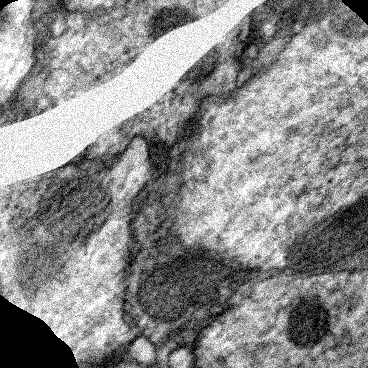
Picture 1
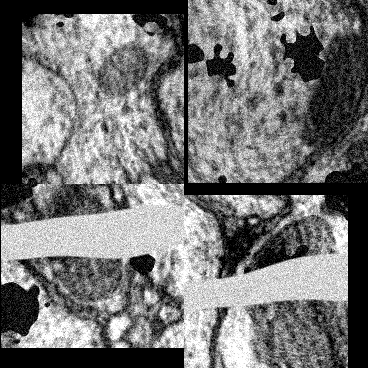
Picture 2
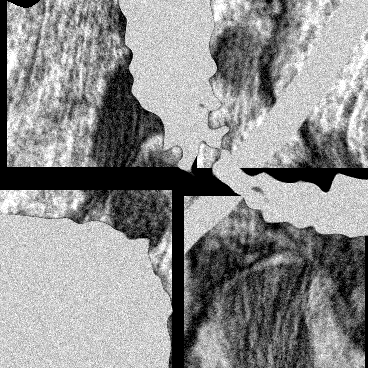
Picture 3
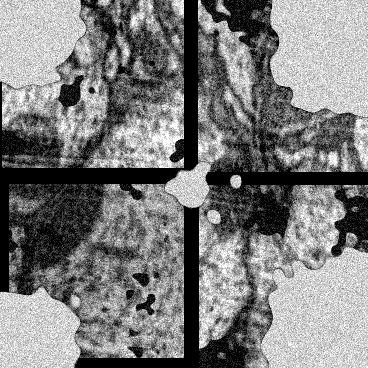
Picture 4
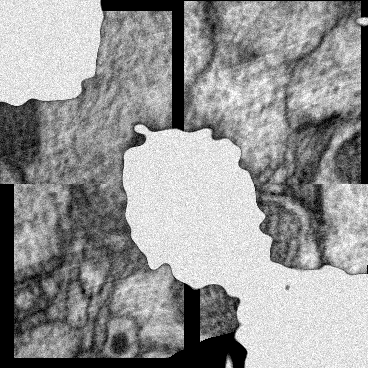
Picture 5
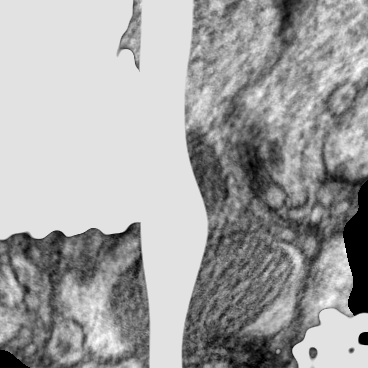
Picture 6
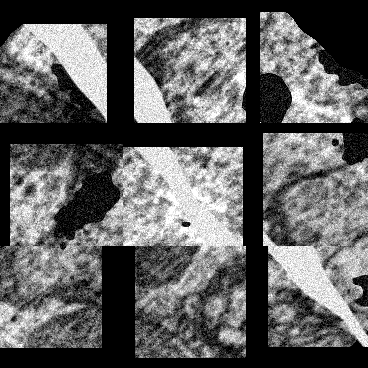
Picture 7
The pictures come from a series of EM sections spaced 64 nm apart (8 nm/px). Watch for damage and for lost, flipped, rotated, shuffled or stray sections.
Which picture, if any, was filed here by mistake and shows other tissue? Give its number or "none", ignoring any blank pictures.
none

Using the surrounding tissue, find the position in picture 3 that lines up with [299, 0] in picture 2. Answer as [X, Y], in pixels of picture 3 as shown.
[84, 26]

